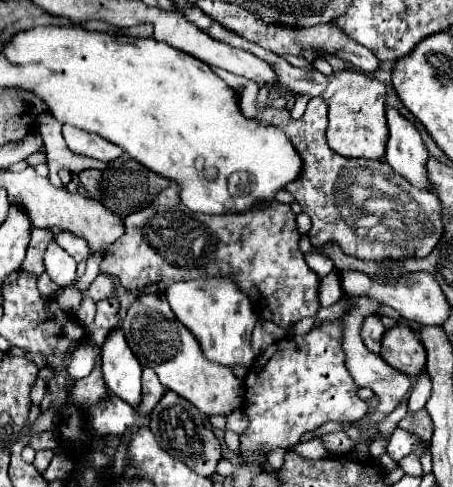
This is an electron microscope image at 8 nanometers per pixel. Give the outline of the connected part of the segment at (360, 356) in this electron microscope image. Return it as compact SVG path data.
M351 296L351 298L347 298L347 300L349 300L349 308L347 308L347 314L341 318L345 364L347 364L347 370L349 370L351 378L355 380L355 384L373 390L375 396L379 398L377 408L375 408L373 412L365 414L365 416L359 420L359 424L357 424L357 430L359 430L359 434L361 434L361 442L369 442L369 440L375 438L377 432L379 432L379 426L377 426L377 424L379 424L381 420L385 420L385 418L397 408L397 404L405 398L405 394L409 392L409 388L411 388L411 378L409 378L409 376L403 376L401 372L395 372L395 368L387 366L387 364L383 362L383 358L381 358L379 354L369 351L361 339L360 332L363 320L365 320L367 316L379 314L379 310L383 308L383 304L377 302L377 300L373 300L373 298L369 298L369 296Z

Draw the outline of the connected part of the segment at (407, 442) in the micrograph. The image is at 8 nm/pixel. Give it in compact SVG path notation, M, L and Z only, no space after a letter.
M396 428L393 436L391 436L391 440L389 440L387 454L389 454L395 462L399 462L403 456L411 454L419 444L421 444L421 442L415 438L415 434L410 434L405 430Z

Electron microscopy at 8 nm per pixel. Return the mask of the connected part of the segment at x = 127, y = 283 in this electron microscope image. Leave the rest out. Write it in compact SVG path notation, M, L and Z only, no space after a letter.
M175 184L159 192L159 196L145 210L129 214L125 218L125 234L115 244L111 244L111 252L107 252L99 270L119 280L119 284L135 298L141 298L145 294L165 294L165 290L175 282L217 276L231 278L239 286L239 290L249 296L255 312L279 328L289 328L303 318L313 318L321 308L319 278L305 264L305 256L299 250L299 232L291 206L271 202L265 210L247 214L197 214L183 208L183 204L179 202L179 188L175 188Z

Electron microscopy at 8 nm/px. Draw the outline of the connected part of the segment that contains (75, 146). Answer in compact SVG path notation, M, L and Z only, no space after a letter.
M63 124L63 138L65 138L71 152L81 154L81 156L89 156L89 158L95 158L95 160L109 162L109 160L115 160L117 156L123 154L123 150L119 146L107 142L105 138L101 138L93 132L79 130L75 126Z

